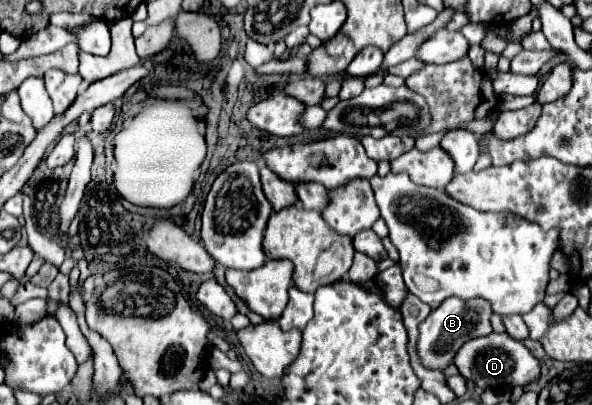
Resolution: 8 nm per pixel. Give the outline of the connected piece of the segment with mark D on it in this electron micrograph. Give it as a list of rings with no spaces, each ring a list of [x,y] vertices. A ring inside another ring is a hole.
[[[489,333],[485,337],[477,337],[467,341],[457,357],[455,365],[459,373],[467,379],[477,383],[481,389],[497,389],[497,387],[525,387],[539,379],[541,375],[541,361],[531,355],[531,351],[523,345],[523,341],[517,341],[509,337],[507,333]]]

